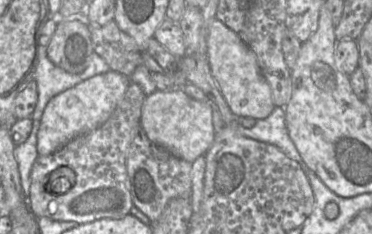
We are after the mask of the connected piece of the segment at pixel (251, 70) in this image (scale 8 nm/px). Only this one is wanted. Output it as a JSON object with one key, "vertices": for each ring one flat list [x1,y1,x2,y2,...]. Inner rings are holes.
{"vertices":[[217,18,208,29,207,59,219,90,236,117,261,120,273,112,275,105,271,88,260,70,254,52]]}

